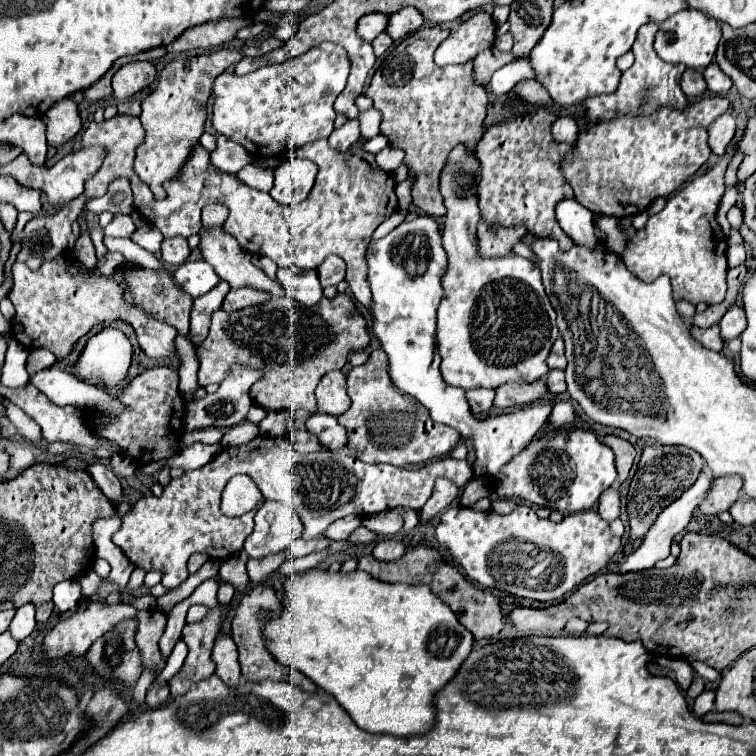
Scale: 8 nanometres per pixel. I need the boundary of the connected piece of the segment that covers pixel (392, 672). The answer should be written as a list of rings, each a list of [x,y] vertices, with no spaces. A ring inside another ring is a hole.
[[[311,570],[307,574],[292,575],[283,588],[281,602],[285,604],[285,612],[277,620],[264,619],[263,628],[269,652],[273,652],[279,662],[301,670],[319,688],[335,696],[355,724],[367,732],[409,738],[433,728],[437,716],[433,698],[471,654],[473,636],[429,586],[385,584],[361,570],[349,576]]]

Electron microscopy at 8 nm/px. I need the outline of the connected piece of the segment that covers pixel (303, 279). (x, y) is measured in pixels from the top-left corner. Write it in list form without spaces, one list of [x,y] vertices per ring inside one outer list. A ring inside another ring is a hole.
[[[289,266],[281,268],[277,272],[277,278],[285,286],[287,294],[305,306],[315,306],[323,298],[323,286],[315,270],[299,270]]]

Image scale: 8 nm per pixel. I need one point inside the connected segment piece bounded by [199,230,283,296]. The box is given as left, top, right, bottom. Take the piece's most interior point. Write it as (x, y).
(219, 249)

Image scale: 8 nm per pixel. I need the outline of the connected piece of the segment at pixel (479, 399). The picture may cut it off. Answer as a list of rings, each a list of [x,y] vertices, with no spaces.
[[[475,388],[475,390],[467,390],[467,400],[469,406],[475,414],[483,414],[489,412],[493,408],[493,400],[495,400],[495,390],[489,388]]]

